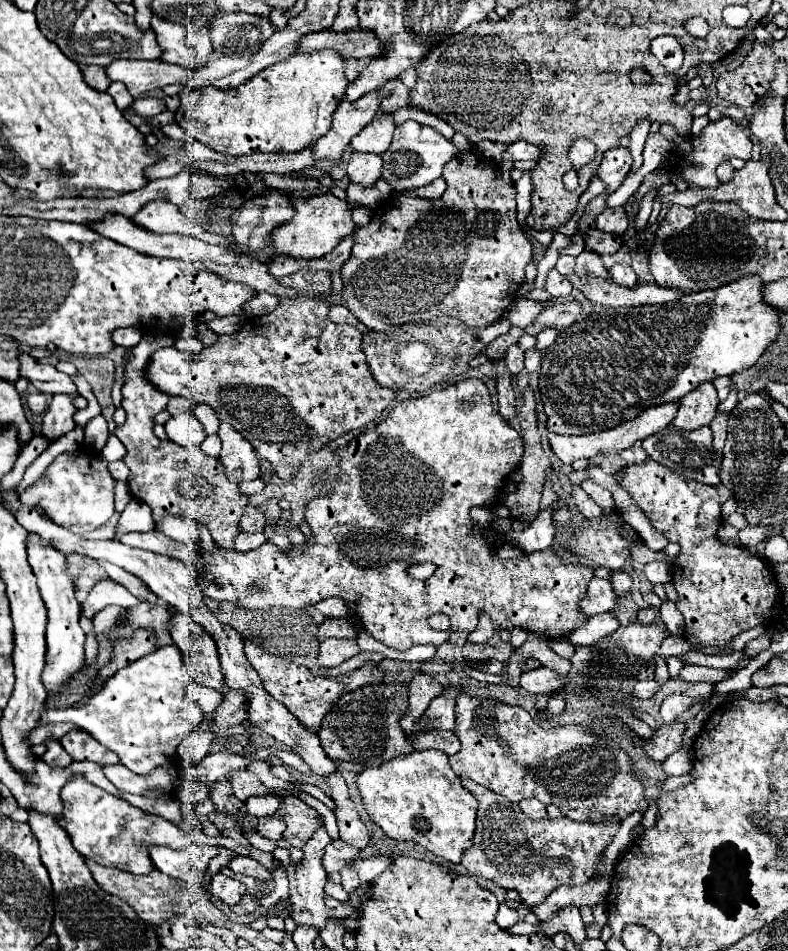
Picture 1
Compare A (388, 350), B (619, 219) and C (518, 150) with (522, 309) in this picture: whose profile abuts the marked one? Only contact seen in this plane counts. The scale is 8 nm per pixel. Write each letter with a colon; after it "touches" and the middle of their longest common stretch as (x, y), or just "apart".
A: touches (508, 320)
B: apart
C: apart

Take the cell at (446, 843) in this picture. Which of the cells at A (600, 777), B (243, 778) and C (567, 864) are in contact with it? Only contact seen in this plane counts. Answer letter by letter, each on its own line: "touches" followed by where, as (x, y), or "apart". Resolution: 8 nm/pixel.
A: touches (453, 769)
B: apart
C: touches (476, 817)

